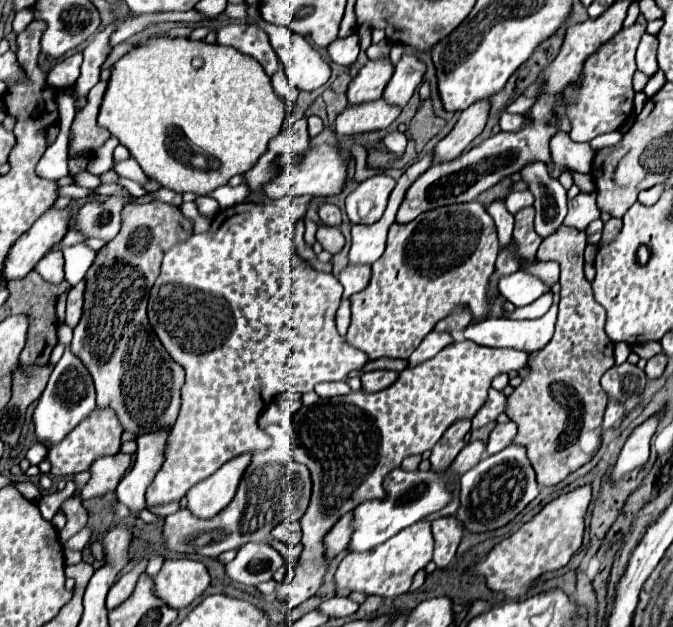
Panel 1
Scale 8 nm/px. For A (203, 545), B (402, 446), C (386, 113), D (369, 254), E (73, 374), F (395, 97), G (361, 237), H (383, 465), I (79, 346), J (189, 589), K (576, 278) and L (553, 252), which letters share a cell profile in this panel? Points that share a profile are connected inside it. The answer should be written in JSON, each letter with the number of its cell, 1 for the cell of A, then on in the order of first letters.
{"A":1,"B":2,"C":3,"D":4,"E":5,"F":6,"G":4,"H":2,"I":7,"J":8,"K":9,"L":9}

